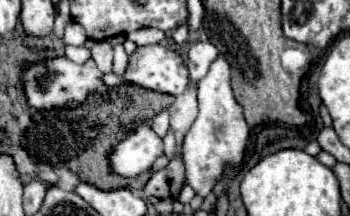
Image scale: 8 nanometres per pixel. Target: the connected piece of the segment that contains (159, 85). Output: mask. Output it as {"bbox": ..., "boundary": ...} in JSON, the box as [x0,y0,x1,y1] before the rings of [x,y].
{"bbox":[124,43,188,97],"boundary":[[[160,43],[138,47],[130,55],[124,77],[130,83],[174,97],[188,85],[188,73],[182,57]]]}

